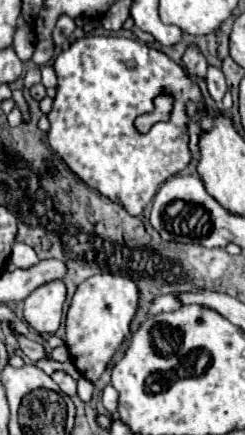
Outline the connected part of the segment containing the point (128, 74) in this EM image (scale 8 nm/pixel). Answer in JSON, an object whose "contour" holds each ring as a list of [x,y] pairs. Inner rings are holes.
{"contour":[[[116,34],[90,35],[70,44],[68,50],[62,50],[56,60],[54,68],[58,74],[56,98],[54,108],[48,114],[50,130],[48,130],[48,144],[50,148],[66,162],[66,166],[82,178],[90,188],[98,190],[108,200],[124,206],[130,216],[140,216],[144,206],[154,198],[156,190],[168,178],[180,174],[192,160],[188,150],[188,122],[198,120],[202,116],[202,92],[198,84],[186,74],[186,70],[170,60],[166,54],[134,40]],[[162,92],[174,94],[176,102],[172,106],[170,118],[166,122],[156,122],[152,132],[140,134],[134,128],[134,120],[142,114],[154,112],[154,98]],[[186,104],[198,104],[194,116],[188,116]]]}

